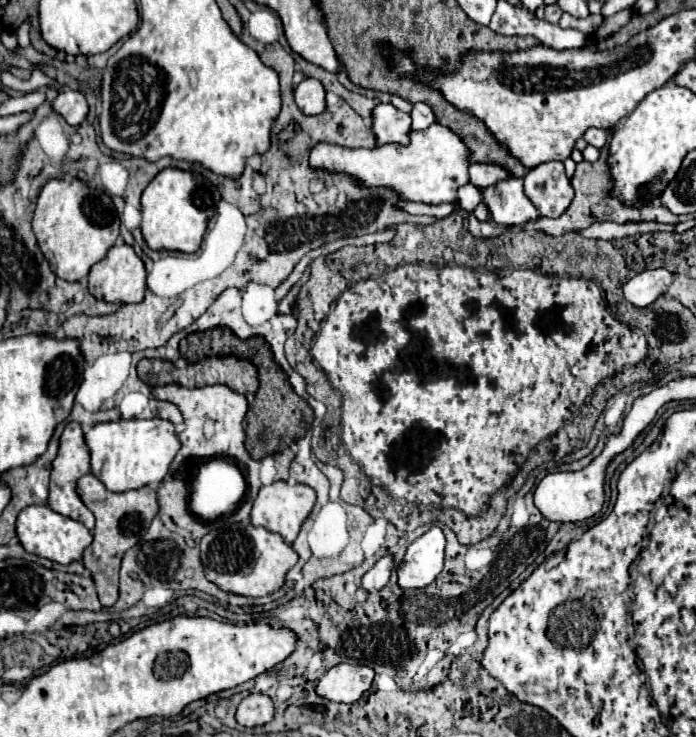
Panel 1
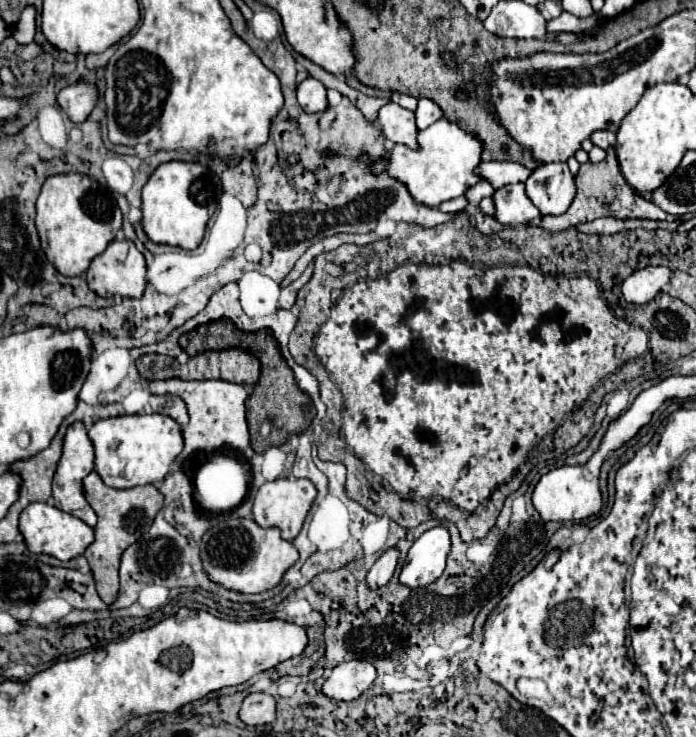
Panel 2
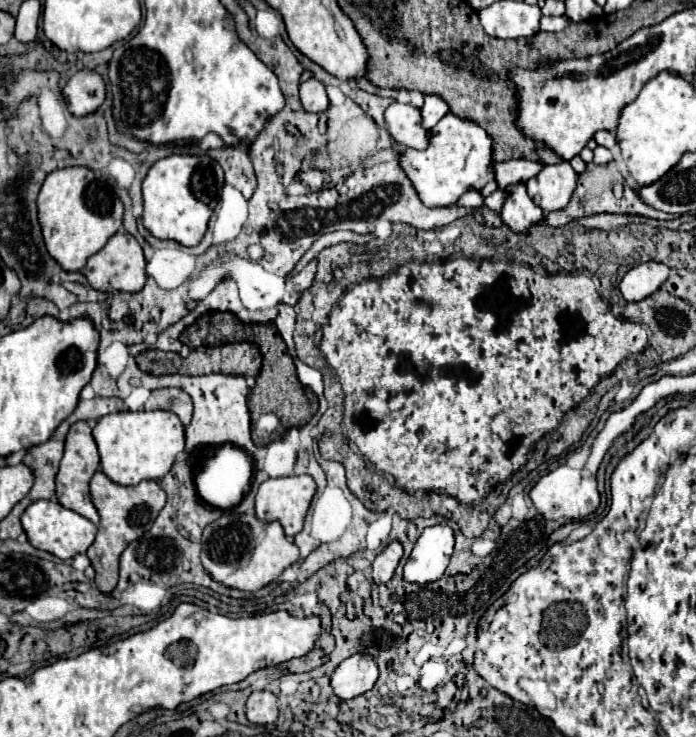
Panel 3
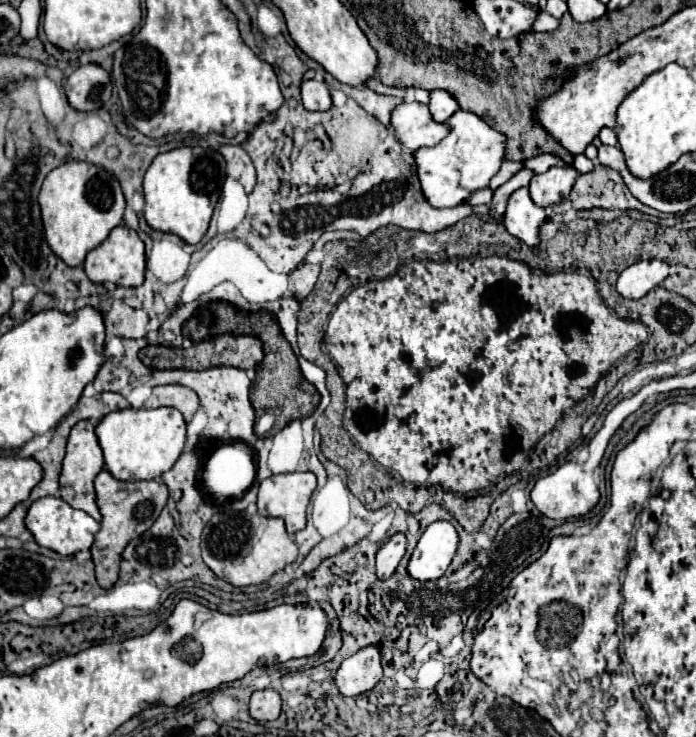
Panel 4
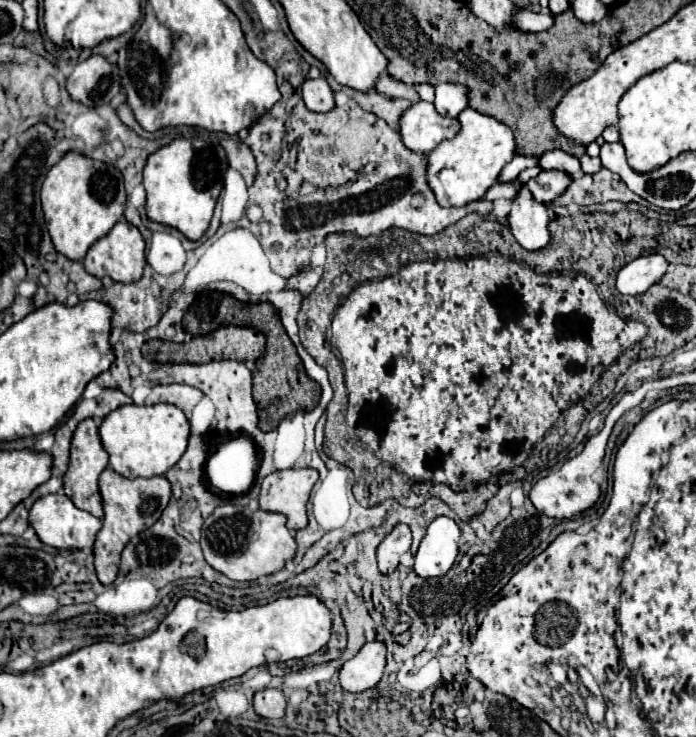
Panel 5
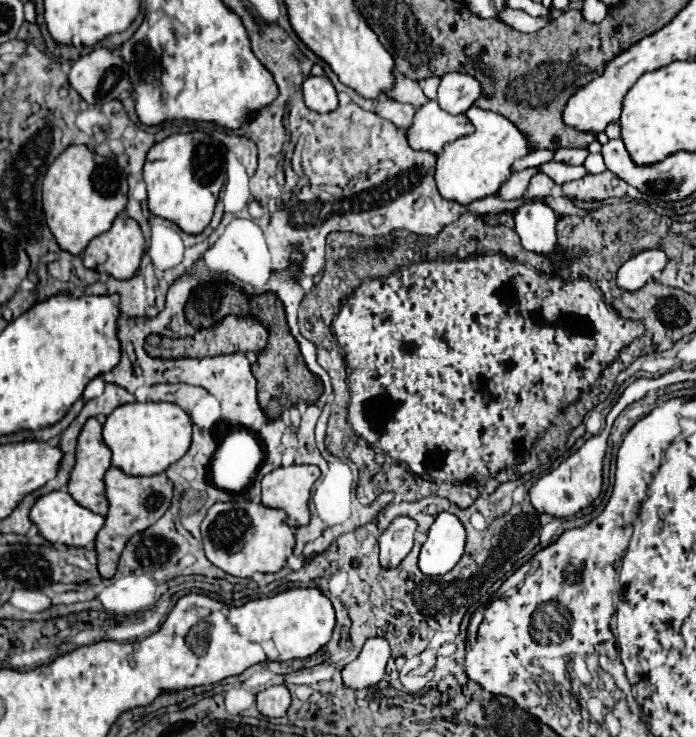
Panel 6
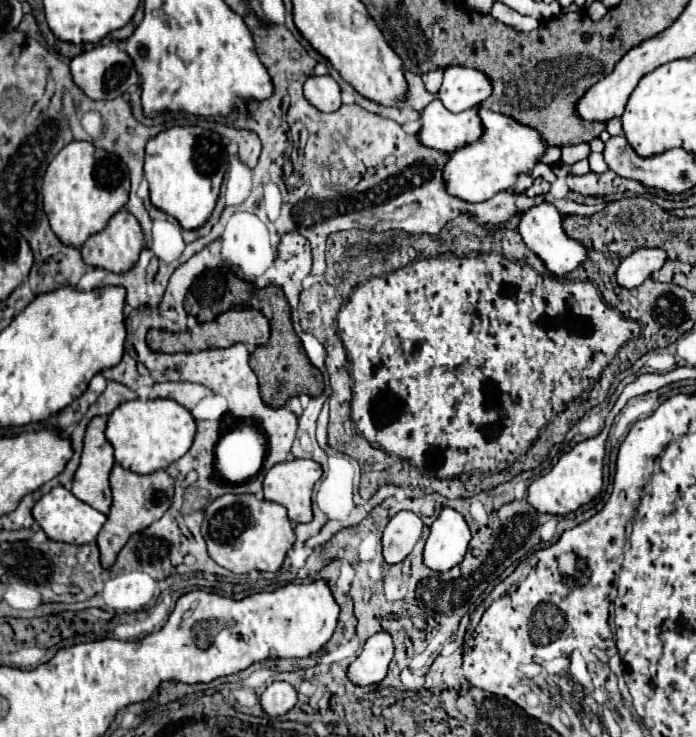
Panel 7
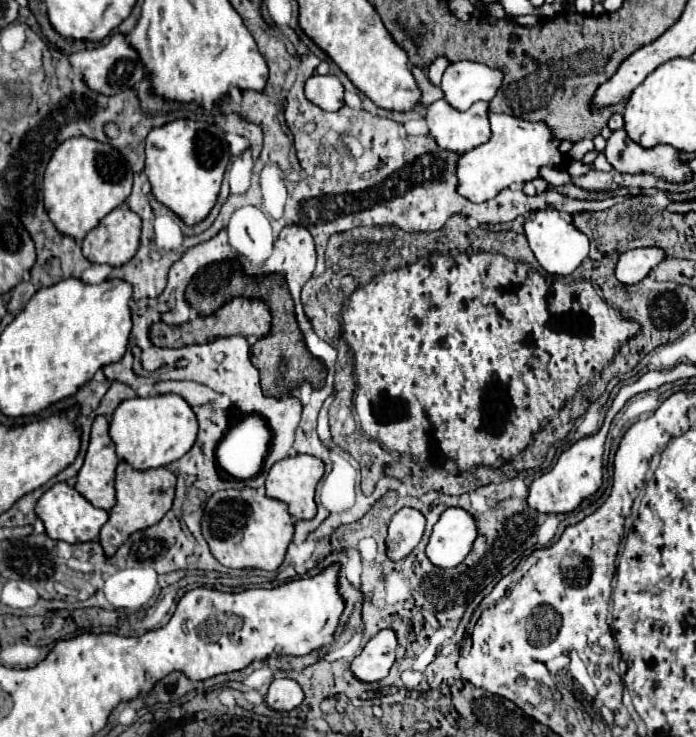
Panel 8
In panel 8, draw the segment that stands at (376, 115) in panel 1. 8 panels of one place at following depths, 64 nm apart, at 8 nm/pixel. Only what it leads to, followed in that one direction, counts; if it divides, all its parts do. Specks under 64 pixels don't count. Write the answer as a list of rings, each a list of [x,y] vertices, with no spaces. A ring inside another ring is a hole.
[[[436,100],[424,118],[428,136],[444,150],[462,154],[490,138],[488,102],[474,102],[466,112],[458,112],[446,100]]]

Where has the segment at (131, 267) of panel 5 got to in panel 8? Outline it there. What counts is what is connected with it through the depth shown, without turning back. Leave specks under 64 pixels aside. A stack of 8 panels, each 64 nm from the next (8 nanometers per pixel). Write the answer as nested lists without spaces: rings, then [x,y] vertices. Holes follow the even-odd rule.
[[[126,204],[114,208],[82,240],[82,254],[94,264],[122,266],[140,248],[140,218]]]

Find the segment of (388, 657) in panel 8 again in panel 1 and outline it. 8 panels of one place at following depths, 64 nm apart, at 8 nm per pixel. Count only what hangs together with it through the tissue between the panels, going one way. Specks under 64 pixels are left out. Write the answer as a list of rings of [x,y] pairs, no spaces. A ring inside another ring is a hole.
[[[338,664],[330,668],[316,684],[316,694],[330,702],[356,702],[366,690],[370,690],[374,670],[358,664]]]

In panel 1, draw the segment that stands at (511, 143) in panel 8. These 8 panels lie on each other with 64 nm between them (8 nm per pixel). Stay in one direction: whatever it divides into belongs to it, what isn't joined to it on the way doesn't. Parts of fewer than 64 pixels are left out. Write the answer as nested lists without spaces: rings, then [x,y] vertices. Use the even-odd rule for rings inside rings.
[[[432,124],[426,130],[412,132],[410,144],[382,144],[376,148],[344,148],[336,144],[320,142],[310,150],[312,170],[324,170],[332,174],[348,174],[356,184],[366,188],[396,190],[402,200],[424,204],[448,204],[456,202],[456,190],[468,184],[468,148],[452,130]]]

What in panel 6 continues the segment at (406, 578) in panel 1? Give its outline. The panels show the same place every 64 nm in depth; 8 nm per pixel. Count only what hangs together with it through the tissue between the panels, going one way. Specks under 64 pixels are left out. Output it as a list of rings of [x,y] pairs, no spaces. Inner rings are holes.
[[[442,512],[430,526],[428,538],[422,544],[418,568],[426,576],[446,574],[462,558],[464,542],[466,532],[462,522],[456,516]]]

